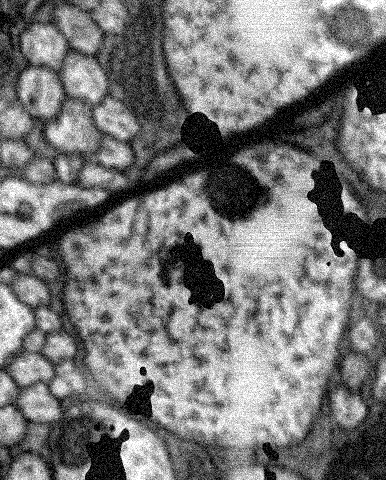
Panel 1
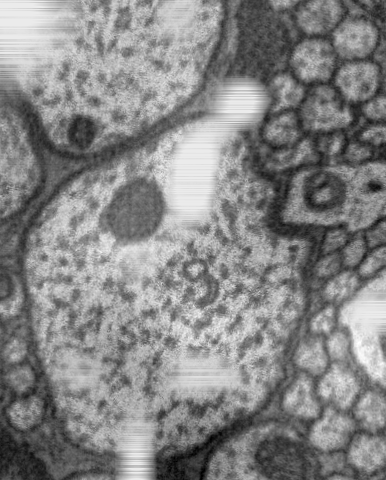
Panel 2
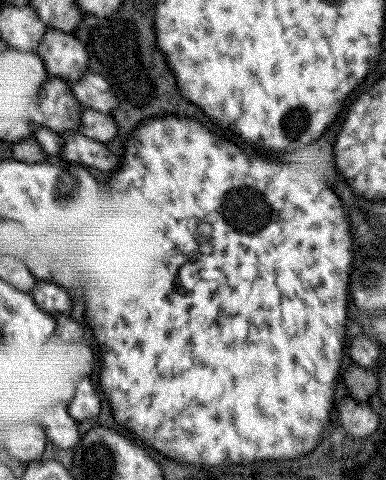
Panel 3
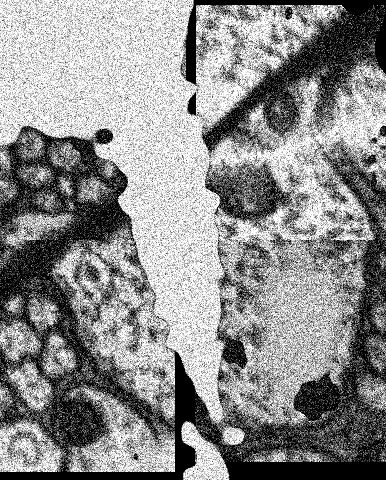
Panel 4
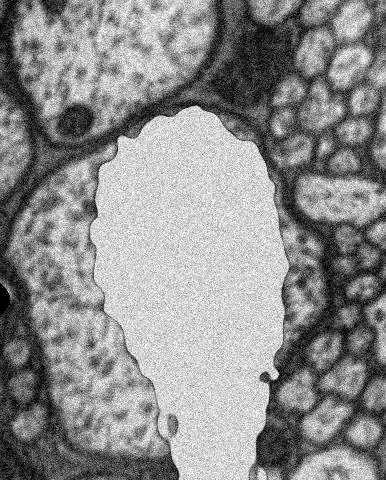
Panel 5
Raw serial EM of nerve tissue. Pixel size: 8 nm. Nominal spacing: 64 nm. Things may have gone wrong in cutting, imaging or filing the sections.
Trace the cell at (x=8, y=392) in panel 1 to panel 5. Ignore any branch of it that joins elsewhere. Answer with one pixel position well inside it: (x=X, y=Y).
(x=378, y=394)

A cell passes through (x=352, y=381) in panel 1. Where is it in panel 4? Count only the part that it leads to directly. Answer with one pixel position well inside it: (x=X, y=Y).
(x=380, y=354)

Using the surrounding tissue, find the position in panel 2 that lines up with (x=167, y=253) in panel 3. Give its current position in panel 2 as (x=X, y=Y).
(x=221, y=259)

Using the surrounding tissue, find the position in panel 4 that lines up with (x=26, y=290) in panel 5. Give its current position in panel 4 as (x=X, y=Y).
(x=367, y=254)

